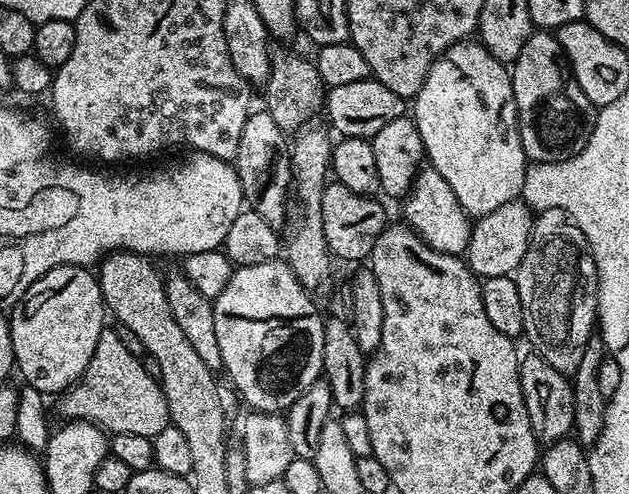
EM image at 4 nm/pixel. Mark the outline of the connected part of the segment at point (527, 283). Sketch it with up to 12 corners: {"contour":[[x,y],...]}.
{"contour":[[540,209],[514,271],[526,340],[574,375],[597,329],[589,243]]}

